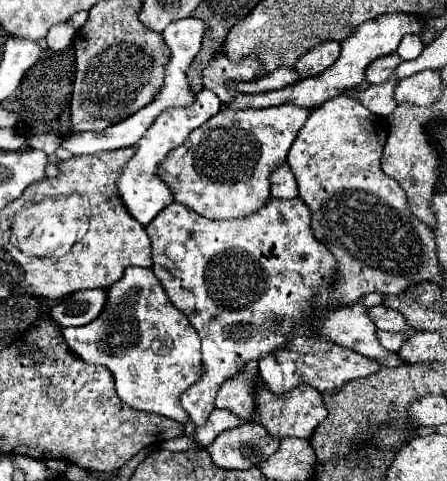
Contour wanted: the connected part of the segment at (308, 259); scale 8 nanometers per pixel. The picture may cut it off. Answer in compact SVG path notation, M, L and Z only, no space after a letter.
M299 197L269 199L267 205L255 215L229 221L213 221L181 203L171 203L171 207L165 207L145 229L153 243L151 269L155 277L163 283L169 301L187 315L189 323L201 337L205 373L181 395L181 405L189 413L195 427L205 425L203 421L215 409L215 395L223 382L235 377L249 361L261 361L267 355L285 349L295 329L303 323L311 325L311 331L315 331L319 339L327 339L339 347L377 359L387 367L397 367L403 363L397 353L383 349L377 339L377 327L371 323L369 307L361 301L337 307L327 305L325 309L315 303L315 297L319 297L319 287L331 287L337 281L337 259L323 243L315 239L311 231L309 207Z

